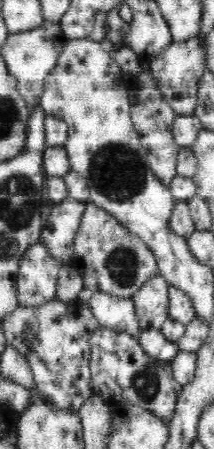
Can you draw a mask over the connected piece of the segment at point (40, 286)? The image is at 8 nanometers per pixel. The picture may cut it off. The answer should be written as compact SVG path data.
M38 241L19 263L16 288L23 307L41 307L57 297L59 265Z

